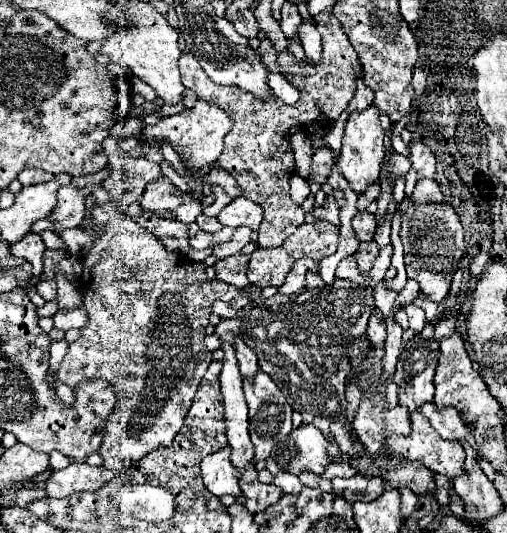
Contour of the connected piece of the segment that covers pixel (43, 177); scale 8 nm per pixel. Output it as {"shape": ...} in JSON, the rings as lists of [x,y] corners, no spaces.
{"shape":[[[25,168],[23,172],[19,172],[17,180],[19,180],[23,186],[31,186],[31,184],[41,184],[41,182],[53,180],[53,174],[49,174],[49,172],[45,172],[45,170],[39,170],[39,168]]]}

